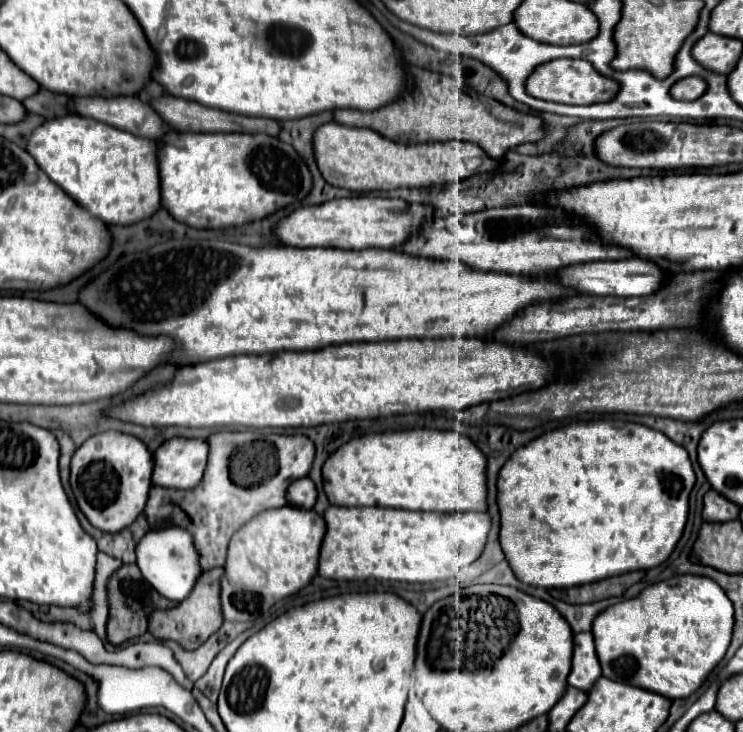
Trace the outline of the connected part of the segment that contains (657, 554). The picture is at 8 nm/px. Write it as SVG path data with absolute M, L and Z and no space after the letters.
M599 419L550 430L512 452L498 472L500 546L518 580L542 588L570 588L662 564L682 536L688 494L696 482L688 452L644 424Z

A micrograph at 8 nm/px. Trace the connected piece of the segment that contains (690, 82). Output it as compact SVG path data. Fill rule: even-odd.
M688 76L684 80L680 80L678 84L674 84L672 88L672 96L676 100L696 100L706 92L708 84L704 78L700 76Z

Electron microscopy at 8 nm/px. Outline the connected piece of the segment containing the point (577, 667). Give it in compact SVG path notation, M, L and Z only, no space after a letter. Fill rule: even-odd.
M580 632L574 636L574 658L572 658L572 672L568 676L568 684L588 692L594 682L602 676L600 662L594 650L592 632Z

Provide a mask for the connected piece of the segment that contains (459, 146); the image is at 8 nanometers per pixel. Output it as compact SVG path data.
M336 122L324 124L314 134L316 162L322 176L352 192L394 190L394 188L422 188L432 184L456 184L472 174L494 172L498 162L492 160L480 146L470 142L436 142L436 144L398 144L374 130L350 128Z

